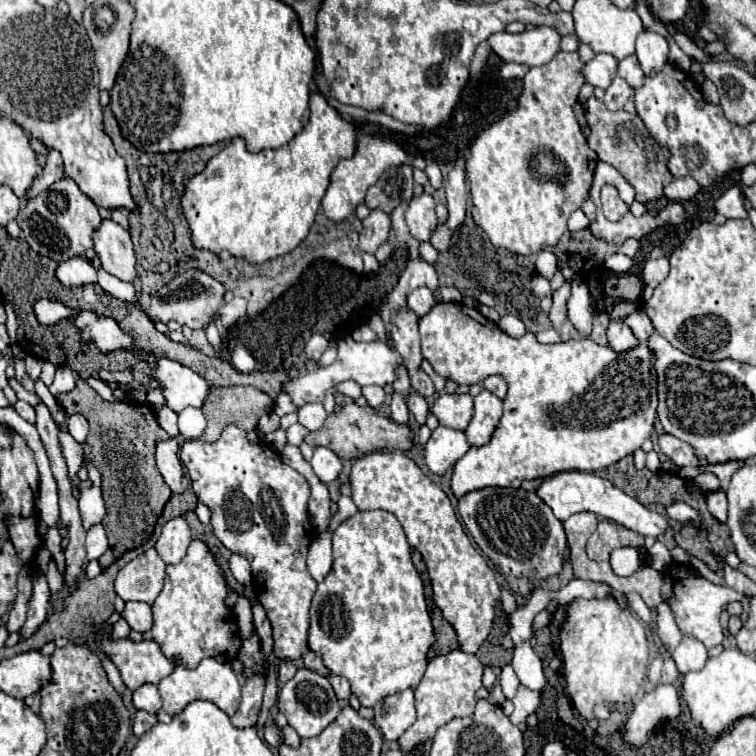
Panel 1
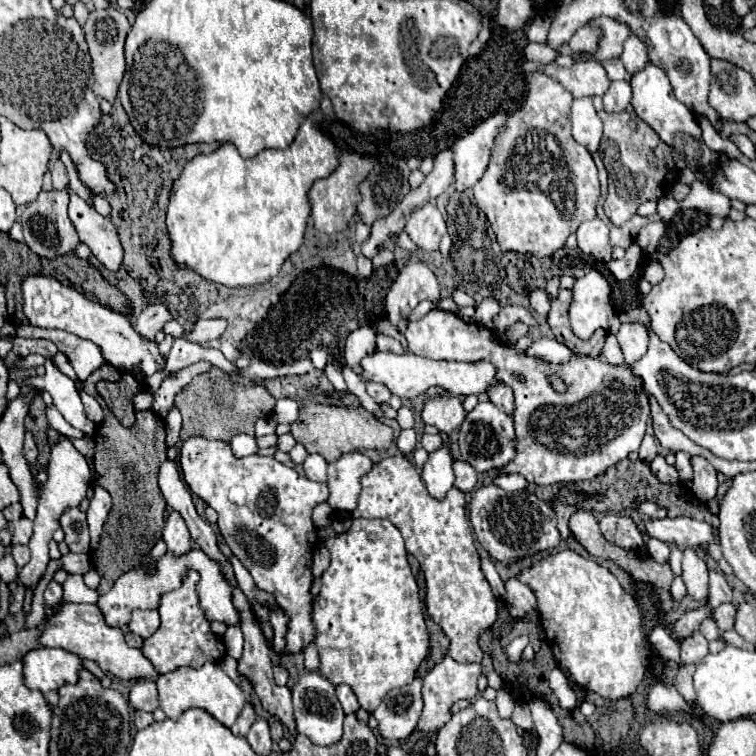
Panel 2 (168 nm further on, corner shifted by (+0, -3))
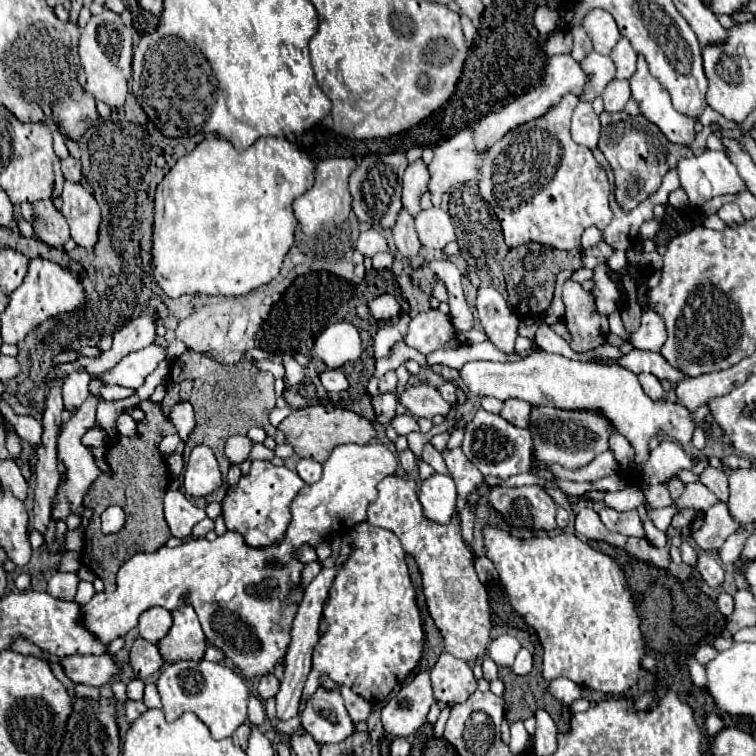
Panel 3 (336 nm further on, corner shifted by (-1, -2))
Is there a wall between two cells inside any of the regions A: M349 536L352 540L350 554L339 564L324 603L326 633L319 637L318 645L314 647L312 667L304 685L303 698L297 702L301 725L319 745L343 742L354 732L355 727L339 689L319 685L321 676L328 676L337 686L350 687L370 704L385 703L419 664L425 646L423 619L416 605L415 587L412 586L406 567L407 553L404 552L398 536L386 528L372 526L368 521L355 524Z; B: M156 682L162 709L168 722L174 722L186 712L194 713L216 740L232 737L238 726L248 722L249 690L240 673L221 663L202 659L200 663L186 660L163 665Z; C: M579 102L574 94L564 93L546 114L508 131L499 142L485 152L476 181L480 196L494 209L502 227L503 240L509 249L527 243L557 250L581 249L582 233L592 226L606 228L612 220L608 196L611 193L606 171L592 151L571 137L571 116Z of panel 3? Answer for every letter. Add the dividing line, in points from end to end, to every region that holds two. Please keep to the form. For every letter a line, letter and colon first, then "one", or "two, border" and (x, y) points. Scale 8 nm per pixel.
A: two, border (318, 684), (305, 700), (299, 715)
B: one
C: one

